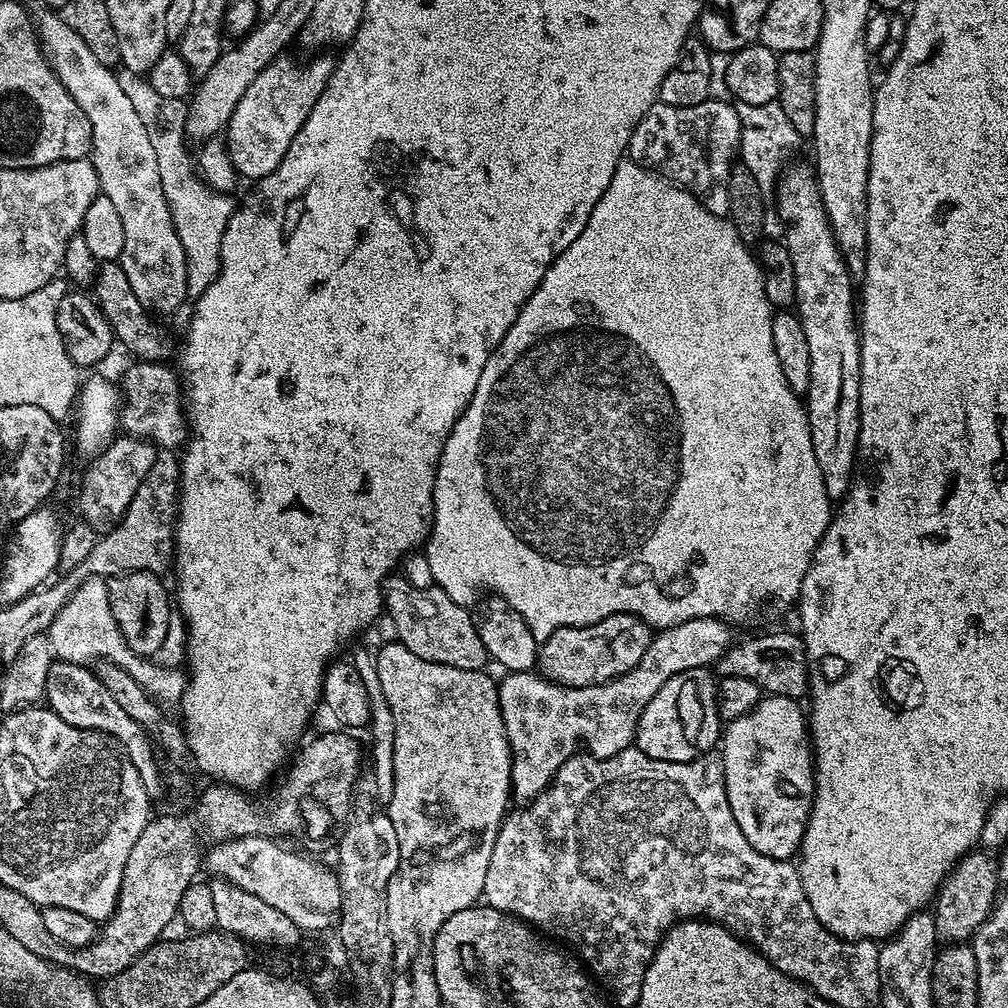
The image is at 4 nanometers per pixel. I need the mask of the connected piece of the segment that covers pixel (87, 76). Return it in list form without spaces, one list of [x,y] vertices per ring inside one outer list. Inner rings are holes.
[[[43,6],[37,8],[34,27],[40,39],[40,50],[62,86],[66,86],[70,98],[82,106],[82,114],[86,114],[90,122],[90,159],[100,178],[100,191],[110,198],[122,221],[122,254],[118,263],[129,279],[135,297],[149,311],[170,314],[188,298],[187,260],[163,196],[157,157],[146,134],[146,126],[142,126],[130,98],[126,98],[122,86],[118,86],[116,72],[98,62],[96,55],[59,11]]]

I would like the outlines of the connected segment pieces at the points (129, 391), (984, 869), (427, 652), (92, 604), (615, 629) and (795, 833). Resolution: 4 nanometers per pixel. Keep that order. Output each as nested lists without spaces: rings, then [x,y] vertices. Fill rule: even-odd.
[[[137,359],[124,372],[122,383],[122,415],[119,427],[127,435],[150,440],[157,447],[179,449],[188,437],[182,382],[177,371],[158,360]]]
[[[973,850],[967,856],[962,857],[955,868],[949,872],[934,897],[937,941],[945,945],[962,944],[971,941],[976,935],[982,922],[996,907],[998,893],[1002,888],[996,873],[997,863],[995,855],[984,850]]]
[[[417,586],[414,591],[392,590],[390,600],[384,600],[383,611],[388,612],[392,624],[396,627],[395,639],[405,644],[418,658],[426,658],[440,665],[458,666],[462,670],[481,671],[490,657],[486,646],[482,646],[480,631],[476,629],[476,620],[463,604],[454,602],[442,589],[429,586]]]
[[[89,576],[83,580],[79,588],[75,588],[72,596],[62,606],[58,618],[48,628],[48,641],[52,643],[52,651],[57,661],[66,663],[91,665],[96,661],[108,661],[128,671],[144,688],[148,696],[155,698],[161,705],[175,705],[186,691],[186,676],[176,668],[163,668],[160,664],[152,664],[151,659],[136,656],[130,646],[122,638],[114,616],[110,610],[107,597],[108,580],[102,576]]]
[[[632,612],[610,614],[610,618],[602,618],[584,628],[578,626],[559,628],[550,634],[550,638],[546,638],[539,645],[538,672],[545,679],[560,684],[562,687],[586,687],[606,683],[620,675],[626,675],[628,671],[633,670],[634,666],[638,666],[638,662],[641,662],[646,648],[650,646],[653,639],[652,625]]]
[[[765,695],[758,702],[758,706],[754,706],[754,710],[742,714],[742,718],[727,721],[726,727],[722,732],[722,741],[724,740],[724,752],[722,751],[724,785],[728,791],[728,801],[730,802],[730,810],[734,814],[734,822],[738,822],[742,834],[746,834],[746,842],[750,842],[750,846],[754,846],[754,850],[758,850],[775,860],[792,860],[799,853],[800,843],[808,825],[808,815],[812,812],[812,798],[816,791],[816,773],[812,762],[812,746],[806,712],[805,709],[800,709],[796,704],[799,703],[791,696]]]

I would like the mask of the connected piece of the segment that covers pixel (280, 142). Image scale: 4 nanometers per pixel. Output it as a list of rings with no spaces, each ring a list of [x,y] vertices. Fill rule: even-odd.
[[[324,54],[316,55],[318,56],[309,64],[304,65],[300,65],[296,60],[284,60],[285,58],[273,60],[270,66],[266,66],[266,70],[262,70],[262,74],[258,74],[258,78],[254,78],[254,82],[250,82],[246,94],[242,94],[242,102],[234,106],[234,114],[226,129],[226,145],[228,156],[243,179],[245,176],[246,179],[252,180],[251,182],[258,182],[276,169],[286,150],[290,150],[294,134],[302,130],[302,122],[306,122],[310,110],[314,110],[314,102],[318,102],[322,90],[326,90],[326,82],[330,82],[330,74],[336,69],[336,60],[333,57],[320,56]]]

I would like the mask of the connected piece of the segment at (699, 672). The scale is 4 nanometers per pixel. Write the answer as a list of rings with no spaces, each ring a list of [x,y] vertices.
[[[693,666],[690,670],[674,674],[642,710],[637,722],[635,748],[650,758],[671,764],[696,759],[696,747],[704,736],[704,724],[712,736],[719,737],[722,732],[722,721],[716,710],[717,683],[717,677],[707,667]]]

